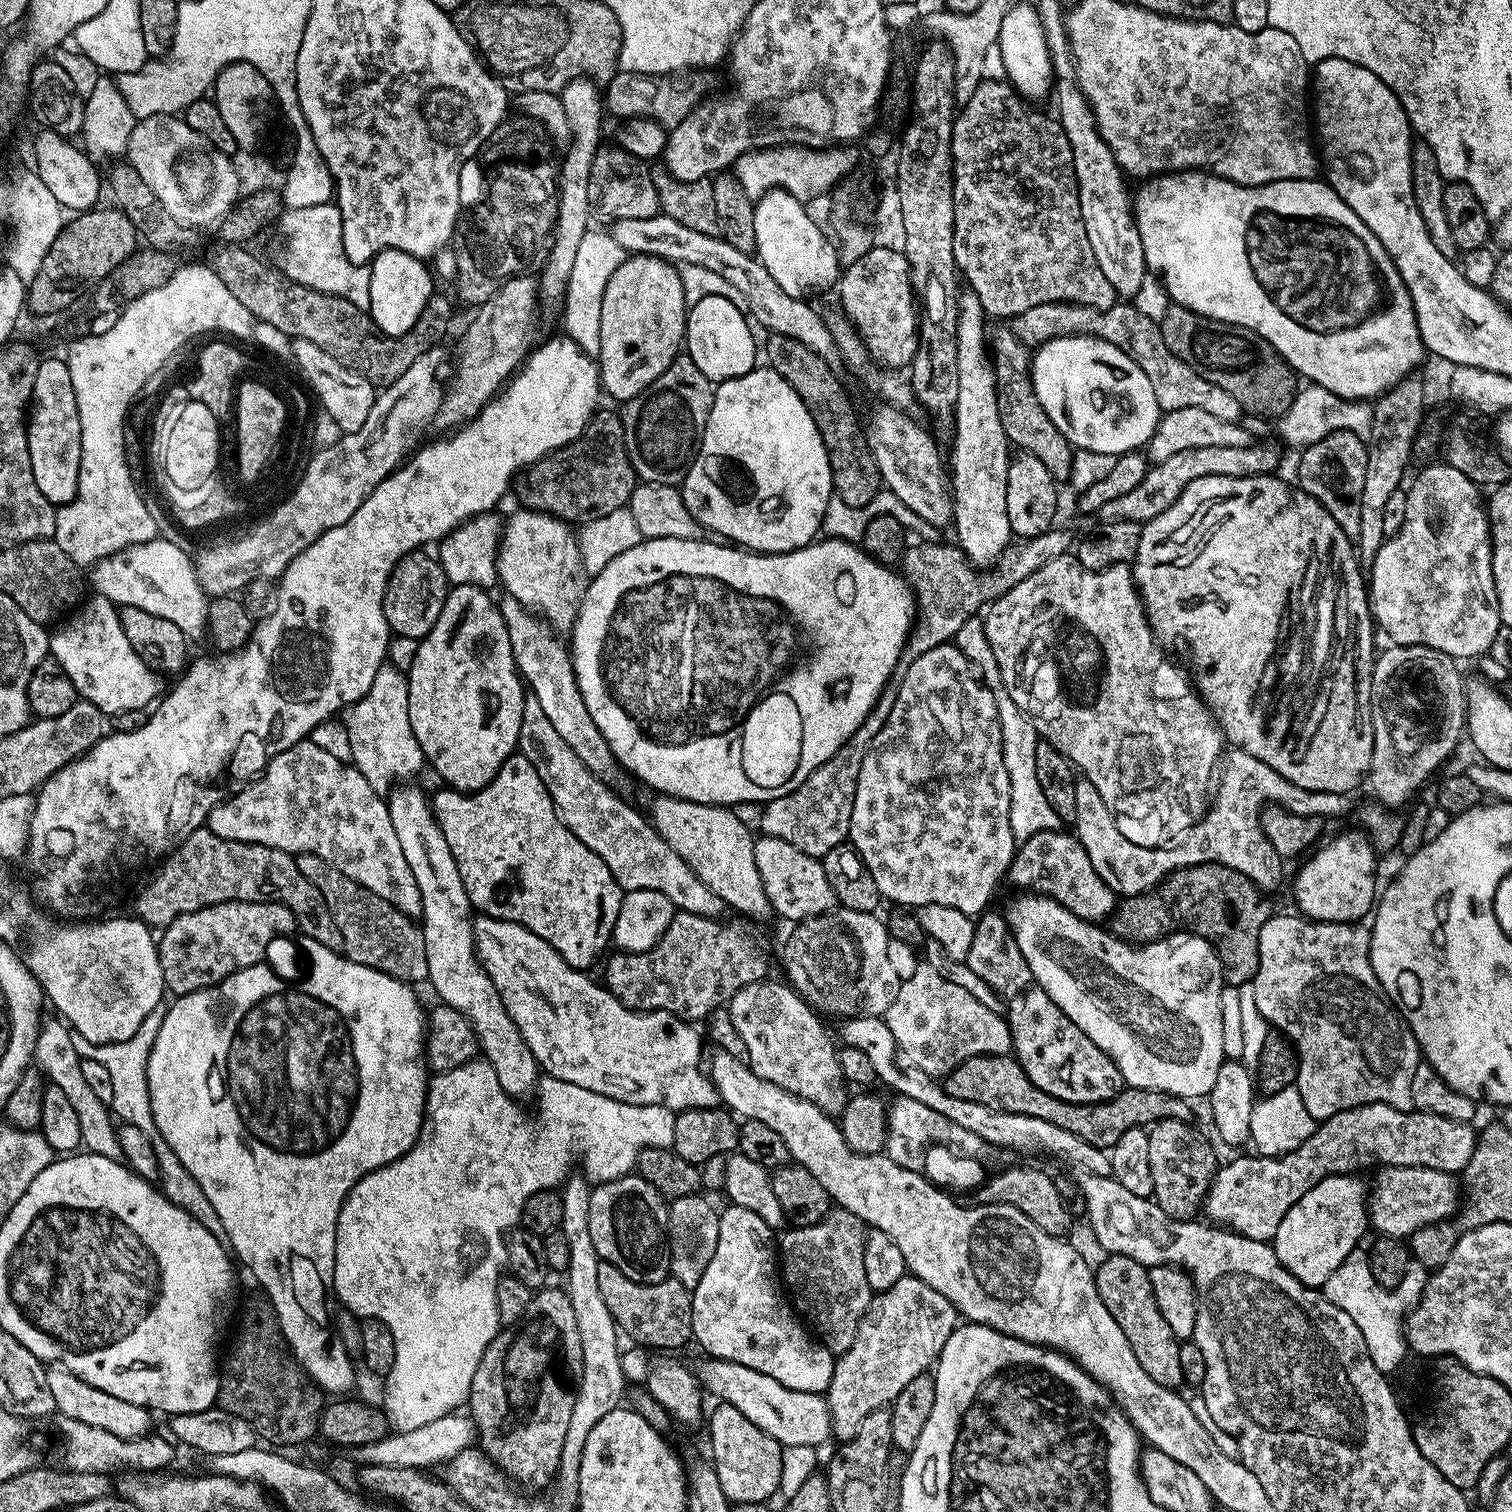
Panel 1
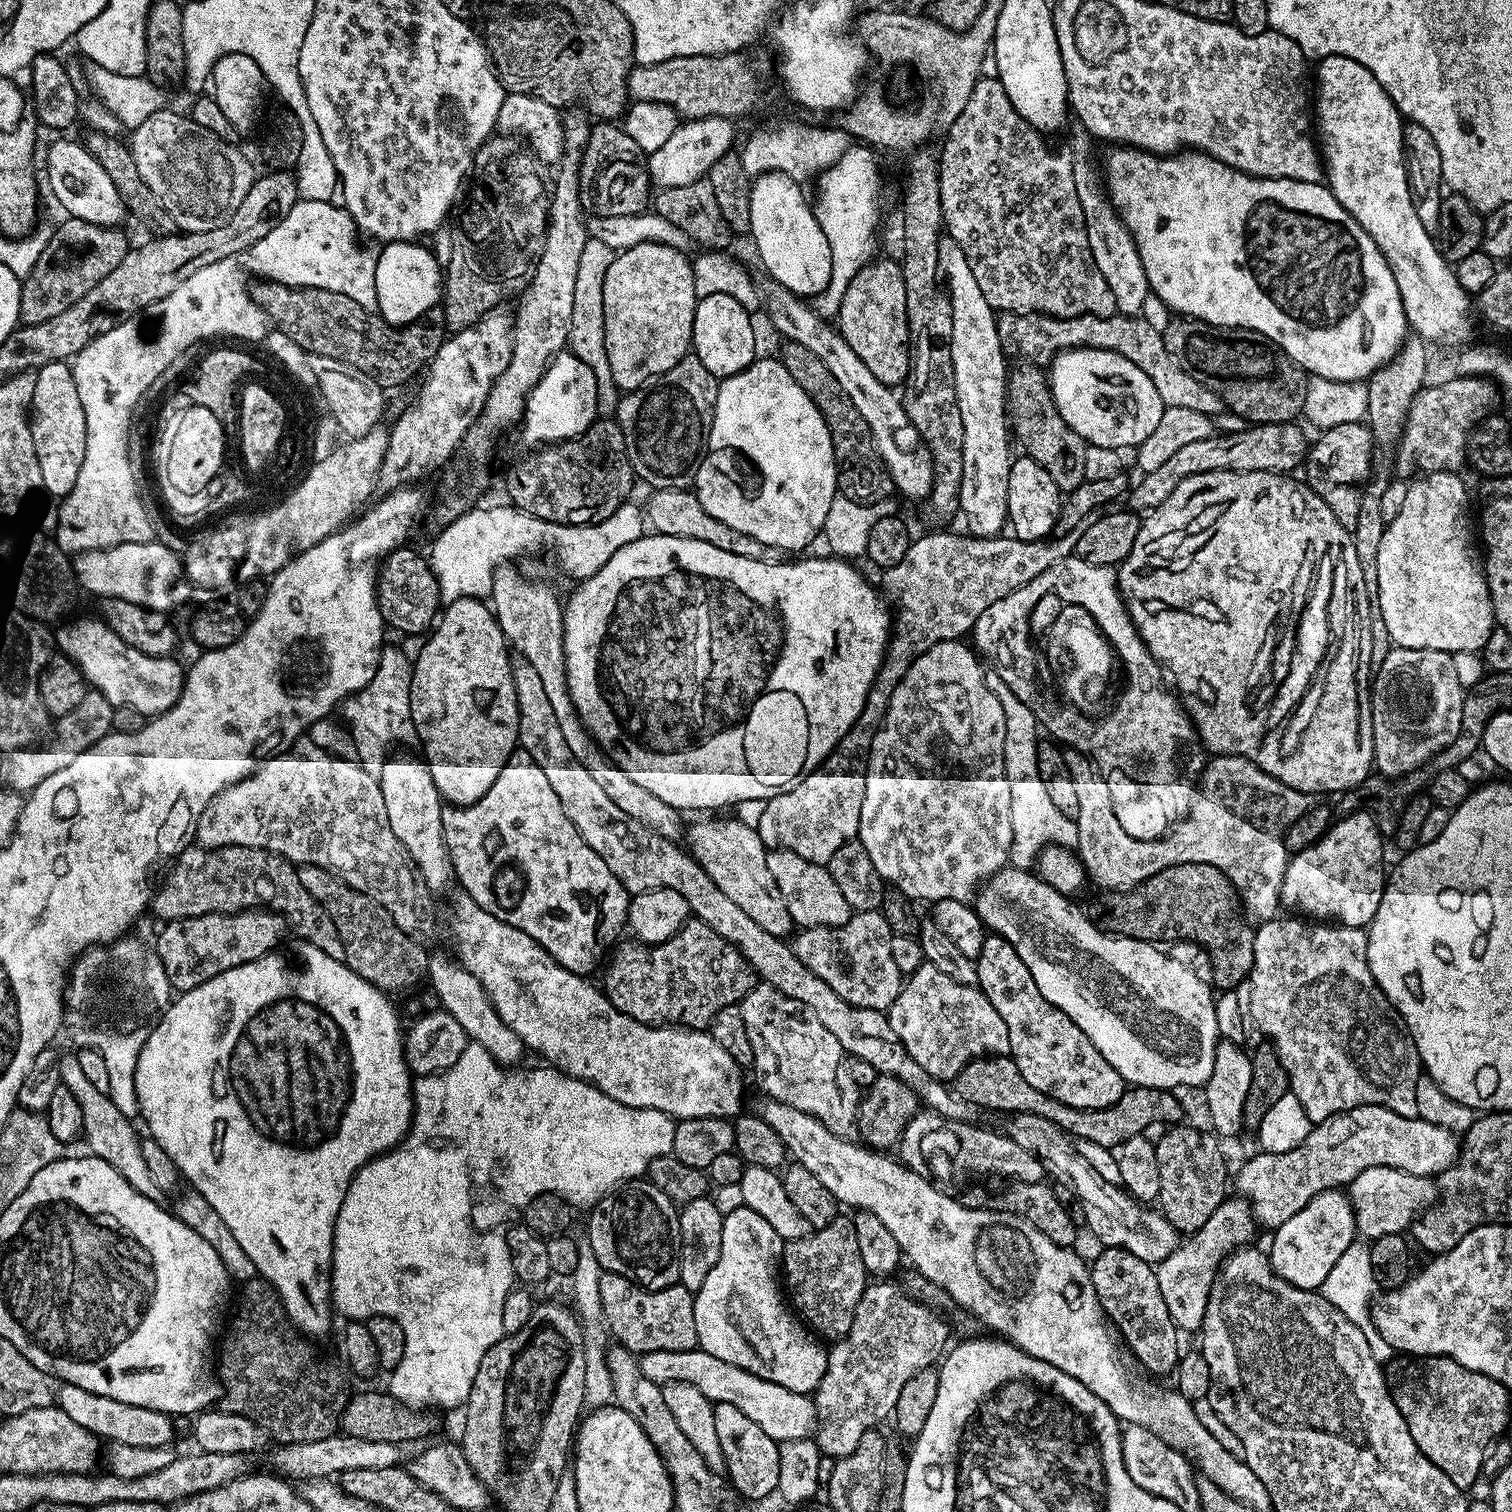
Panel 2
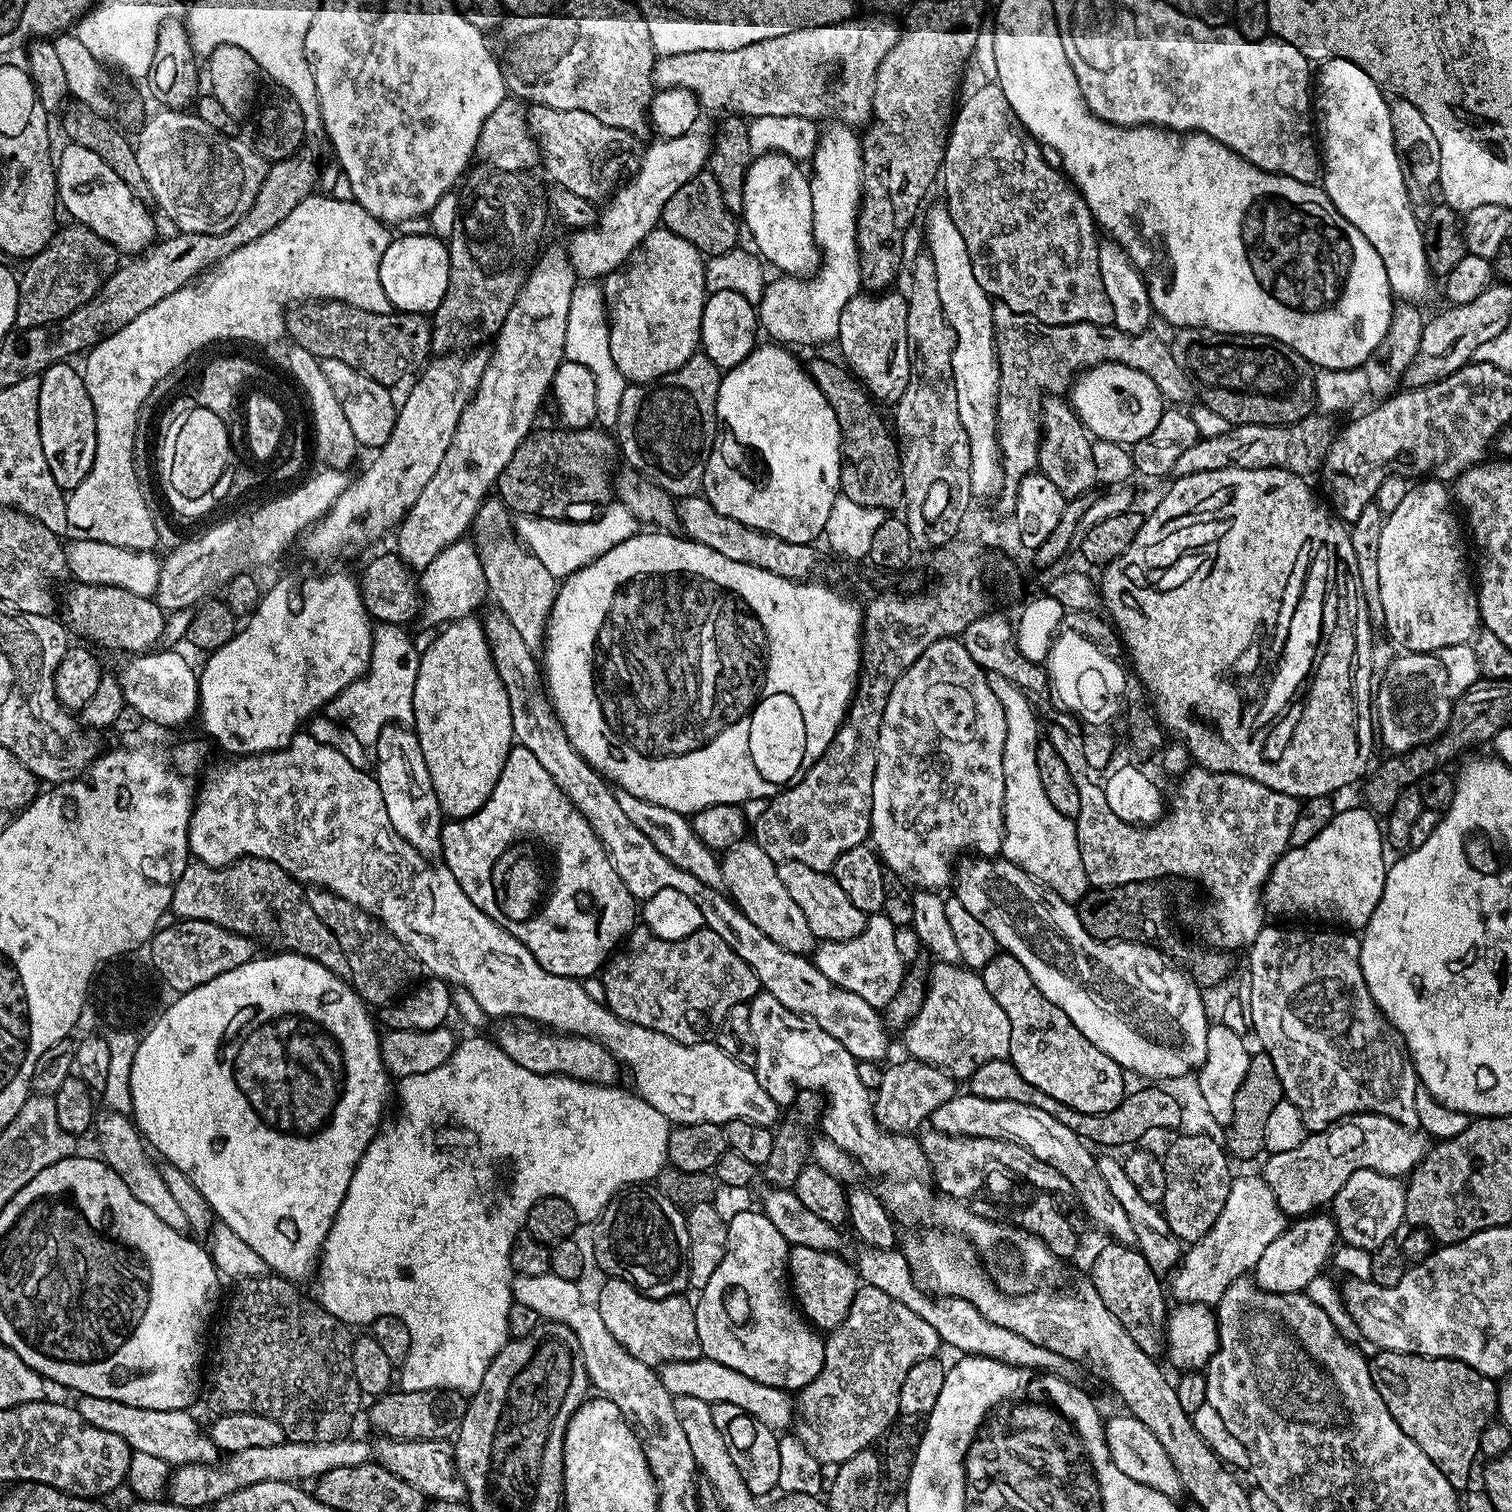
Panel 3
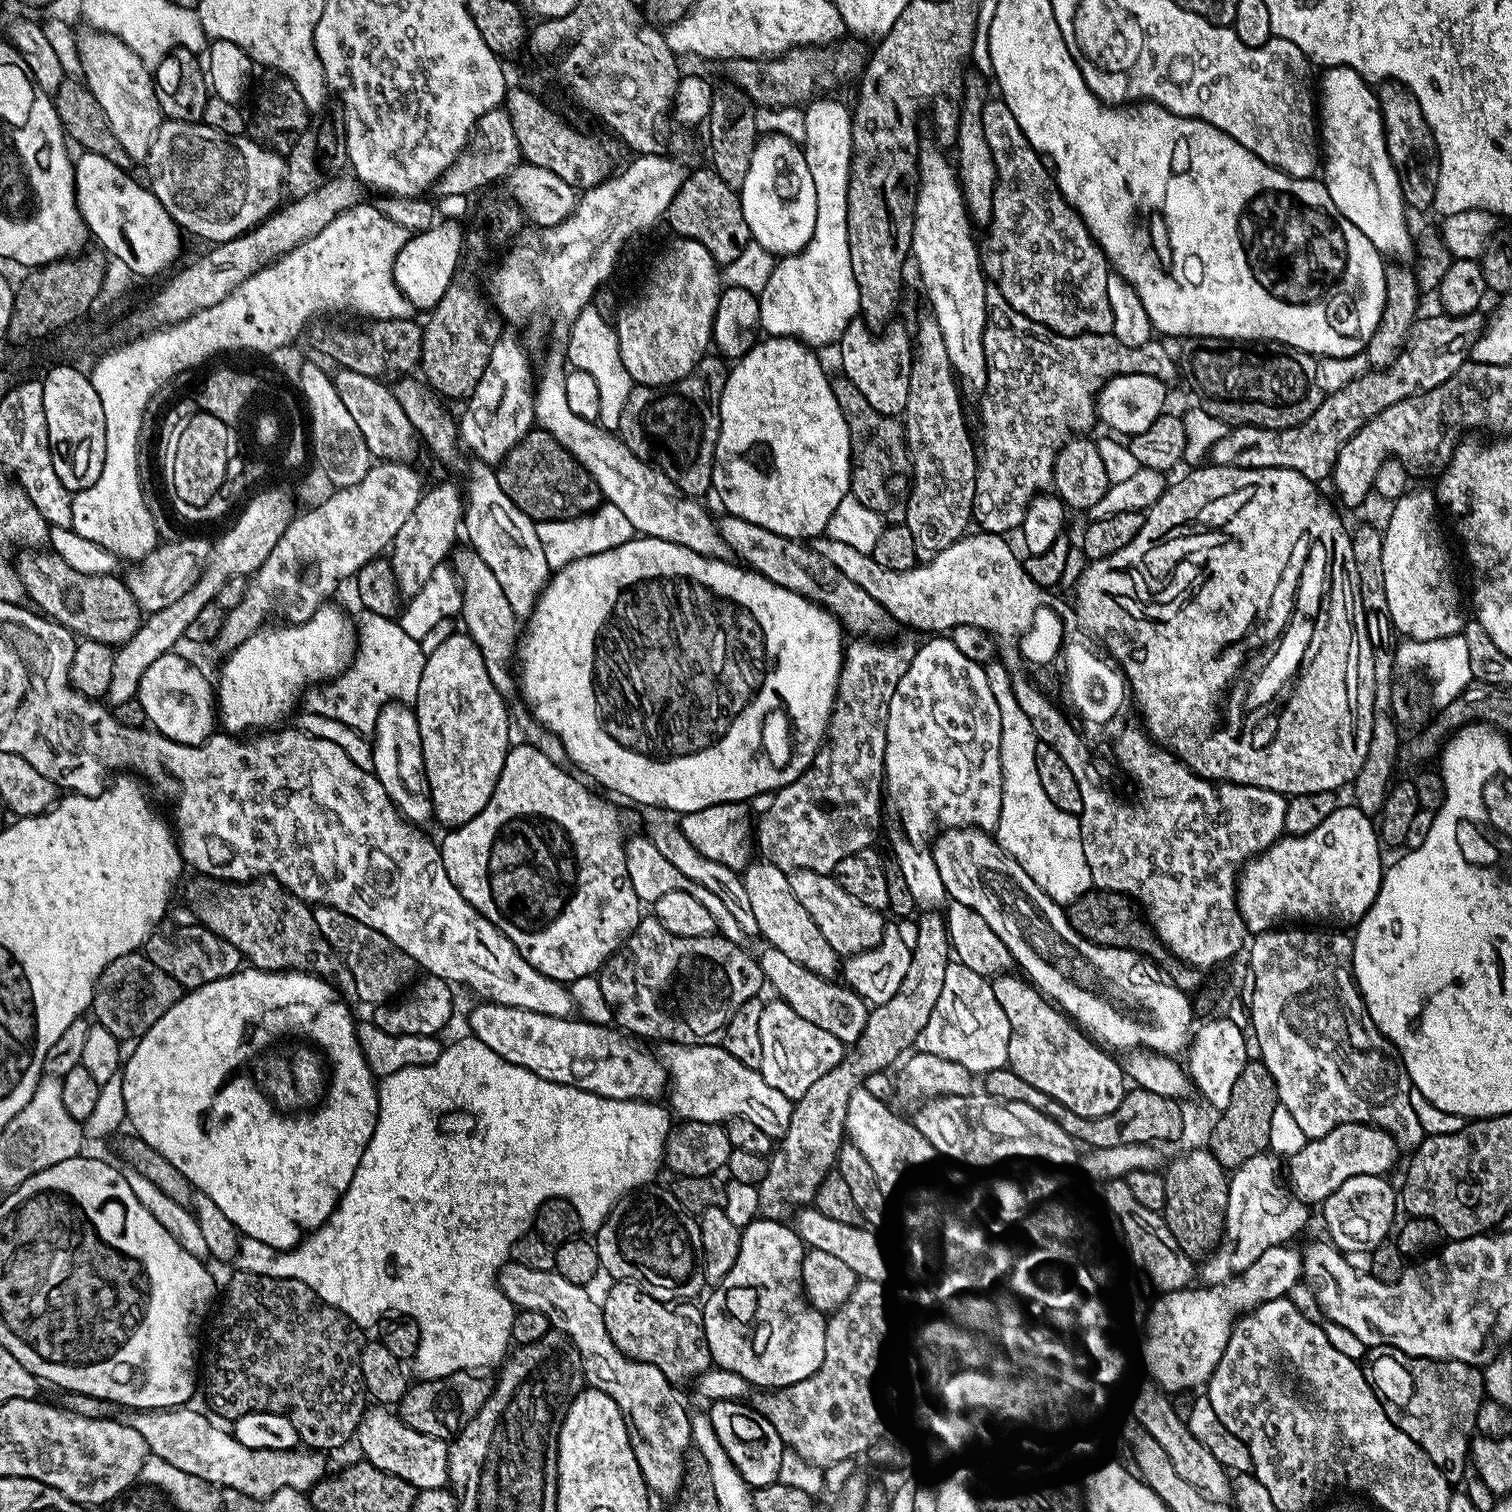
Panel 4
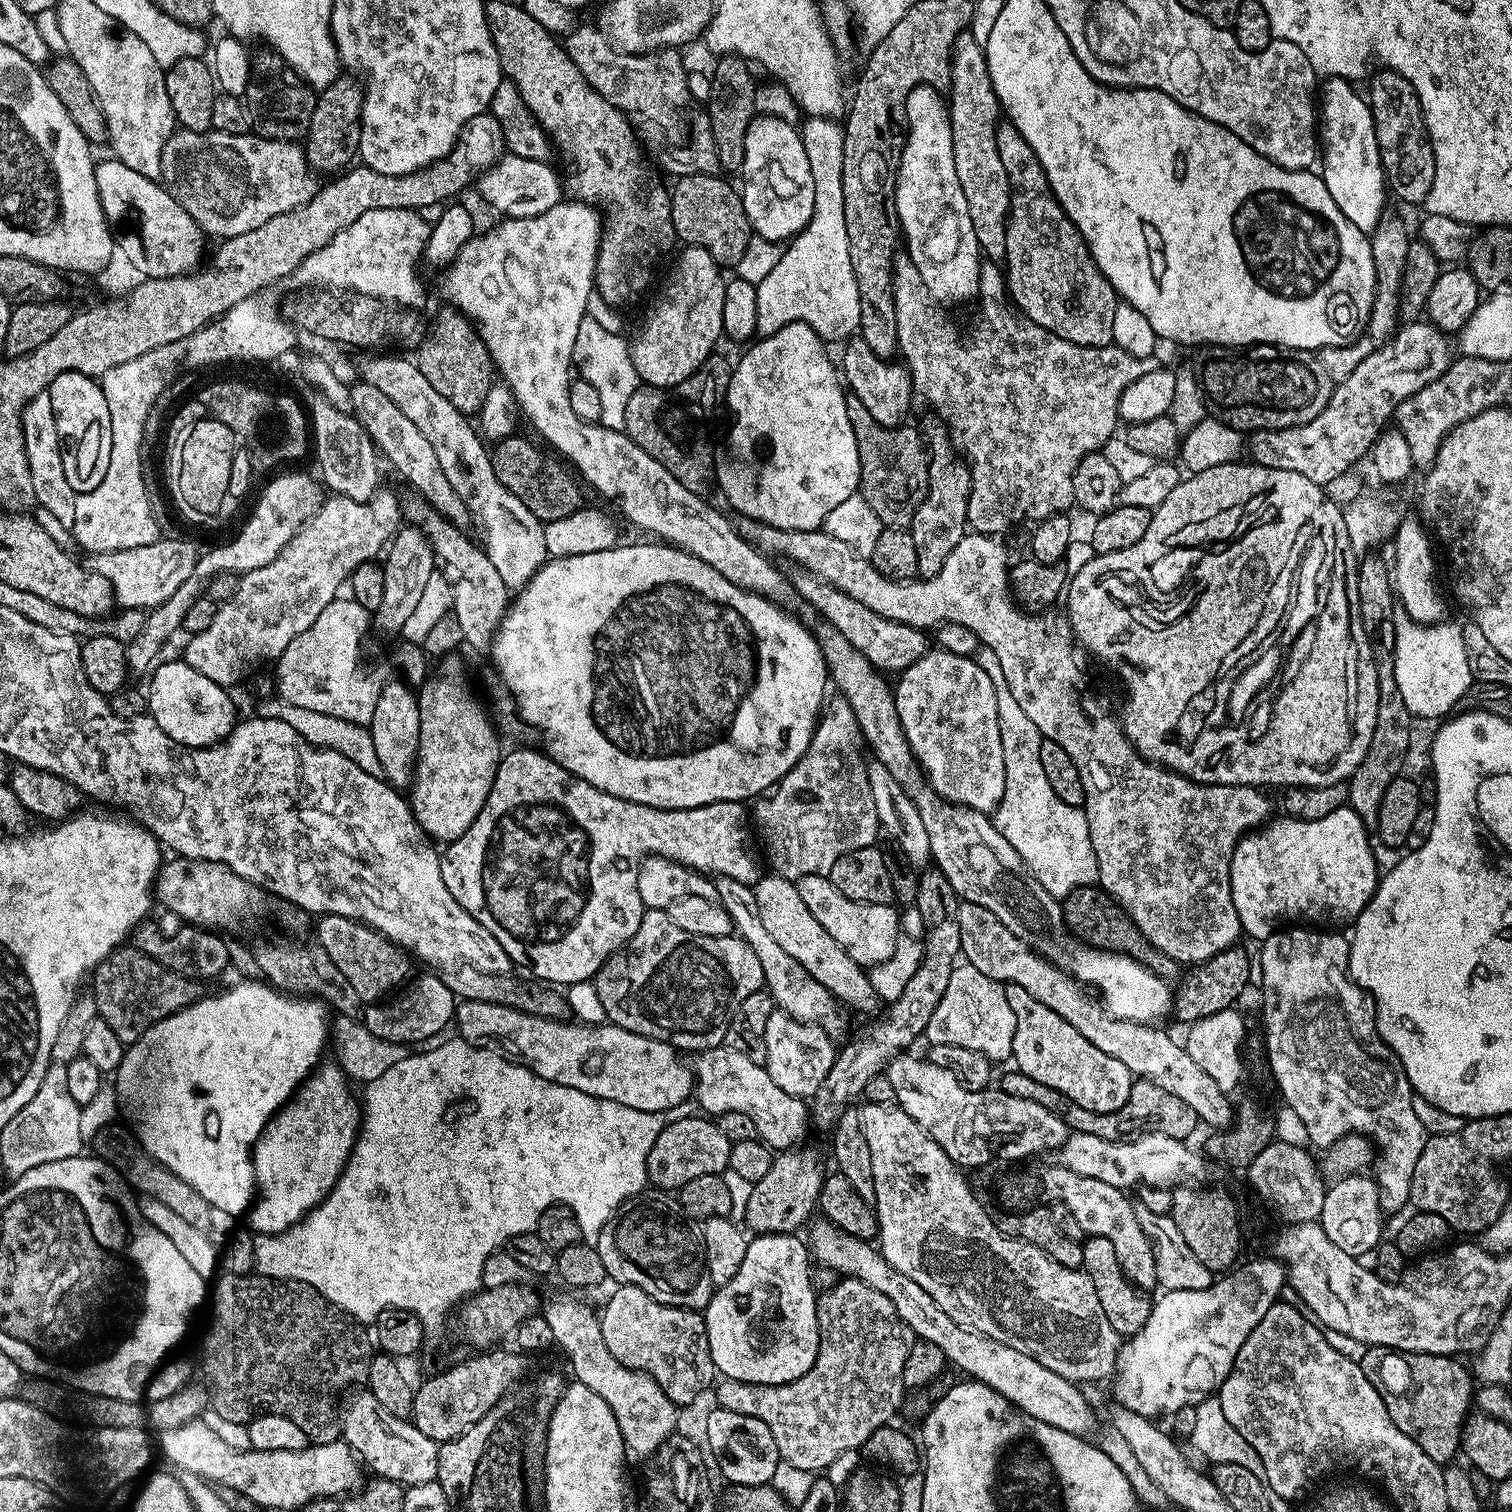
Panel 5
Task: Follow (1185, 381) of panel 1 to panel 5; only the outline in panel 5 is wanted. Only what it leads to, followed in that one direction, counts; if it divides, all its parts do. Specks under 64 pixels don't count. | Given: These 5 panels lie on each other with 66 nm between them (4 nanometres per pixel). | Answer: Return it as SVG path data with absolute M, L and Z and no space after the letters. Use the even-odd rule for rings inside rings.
M897 251L896 261L892 264L898 352L901 357L904 355L902 360L912 378L912 391L917 397L925 396L953 428L951 443L959 449L972 471L968 528L973 533L991 537L1023 520L1039 522L1047 516L1067 513L1067 508L1076 504L1074 474L1082 458L1101 451L1117 435L1120 399L1126 386L1158 367L1155 355L1135 357L1113 343L1101 348L1078 346L1058 338L1027 318L1021 318L1010 303L1005 273L1001 265L999 268L996 264L999 263L980 265L980 317L965 340L956 333L955 326L944 313L947 311L930 294L926 282L922 282L922 274L918 274L907 251Z

